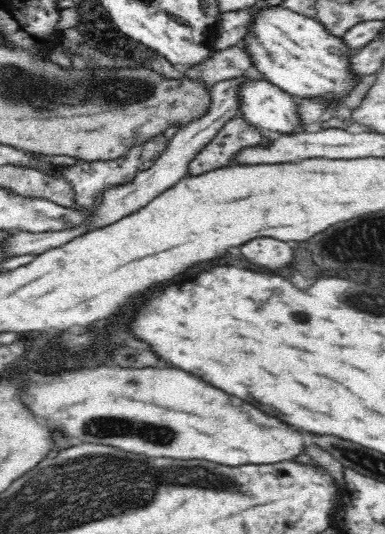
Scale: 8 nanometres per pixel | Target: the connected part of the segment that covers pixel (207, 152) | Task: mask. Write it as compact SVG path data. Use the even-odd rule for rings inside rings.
M236 117L204 145L190 161L187 177L198 177L214 169L238 165L238 153L251 148L268 148L271 139L266 131L252 125L248 120Z

